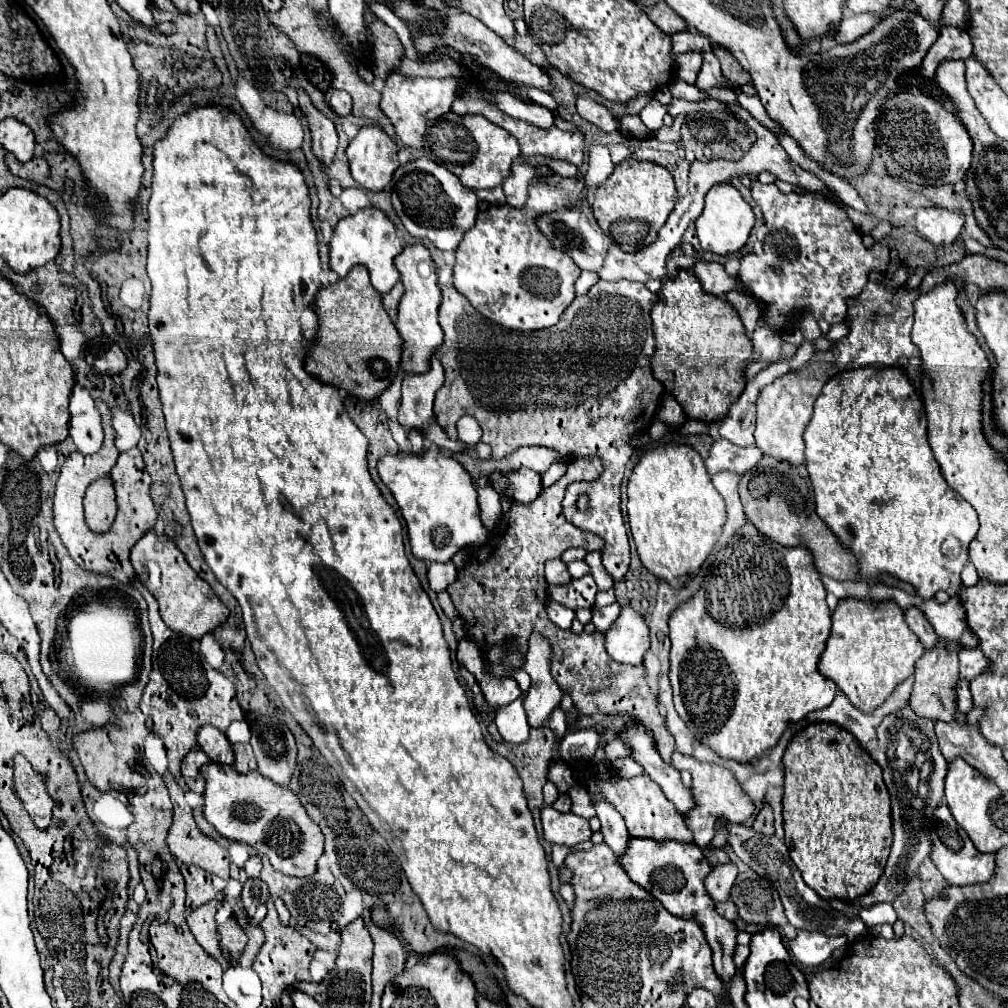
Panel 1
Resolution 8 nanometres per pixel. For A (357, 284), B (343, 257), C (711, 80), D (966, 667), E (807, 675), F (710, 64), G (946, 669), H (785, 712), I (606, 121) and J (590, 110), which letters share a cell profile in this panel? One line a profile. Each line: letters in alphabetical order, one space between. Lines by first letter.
A
B
C F
D
E H
G
I J

